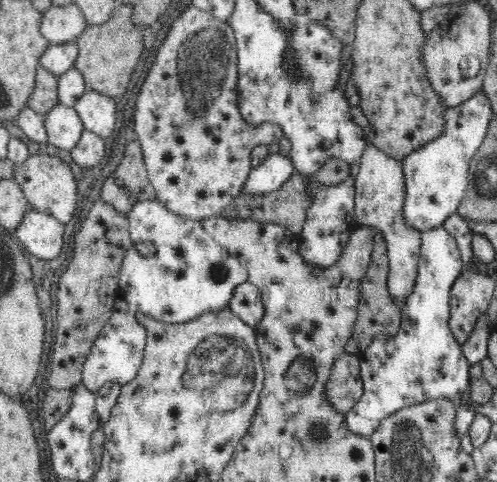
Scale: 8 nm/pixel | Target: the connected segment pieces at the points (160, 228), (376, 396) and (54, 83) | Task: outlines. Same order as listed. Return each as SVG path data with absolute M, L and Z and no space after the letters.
M158 199L134 204L127 215L131 247L126 251L119 272L118 296L111 317L94 341L82 369L81 380L88 390L98 392L106 382L120 386L134 380L142 366L147 330L142 328L139 317L146 315L170 324L194 320L202 313L220 311L228 307L235 286L249 280L245 266L220 246L202 227L200 221L180 217L168 210Z
M439 227L421 231L420 254L421 261L415 289L405 298L405 305L401 308L403 328L393 337L374 337L361 354L359 367L363 394L356 406L345 414L347 430L350 430L352 434L369 438L381 425L382 420L392 417L397 410L441 398L457 401L469 388L468 368L470 368L470 364L449 325L451 288L464 269L461 252L456 244L456 239L446 229Z
M42 66L36 68L35 75L35 89L28 98L27 106L38 114L44 115L59 103L57 93L59 77Z

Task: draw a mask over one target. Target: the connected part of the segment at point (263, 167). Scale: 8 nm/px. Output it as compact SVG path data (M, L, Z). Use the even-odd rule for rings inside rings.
M268 155L265 161L248 172L240 192L265 195L278 190L295 173L290 156Z

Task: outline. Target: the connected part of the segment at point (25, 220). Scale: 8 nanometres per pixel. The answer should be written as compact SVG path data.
M28 210L13 232L28 253L52 260L62 252L64 225L44 211Z

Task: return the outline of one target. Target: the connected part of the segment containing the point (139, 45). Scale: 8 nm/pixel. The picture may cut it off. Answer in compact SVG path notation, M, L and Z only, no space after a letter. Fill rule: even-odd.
M131 4L119 5L118 10L106 22L99 25L88 24L76 38L79 52L74 68L82 73L89 90L113 99L126 92L144 46L141 28L131 20L133 12L134 7Z

